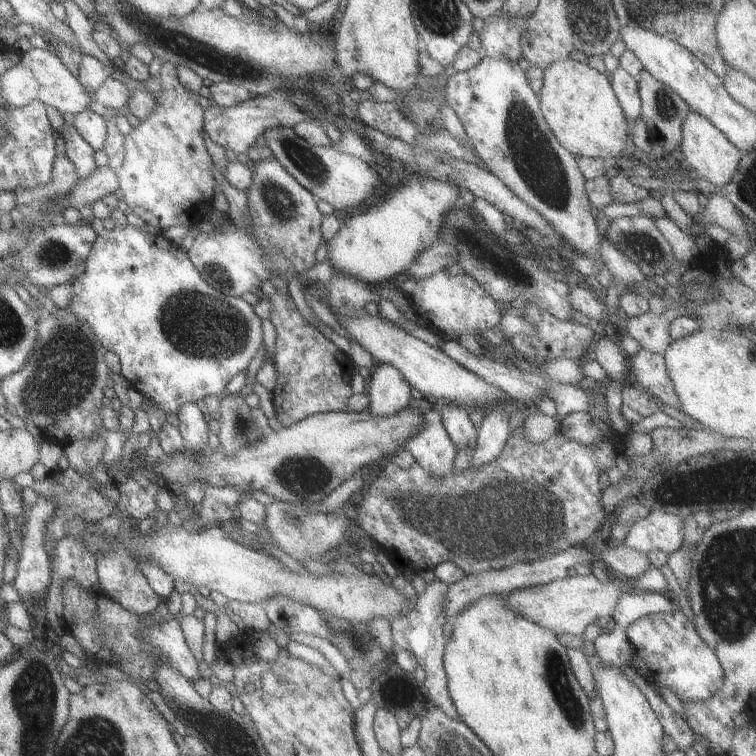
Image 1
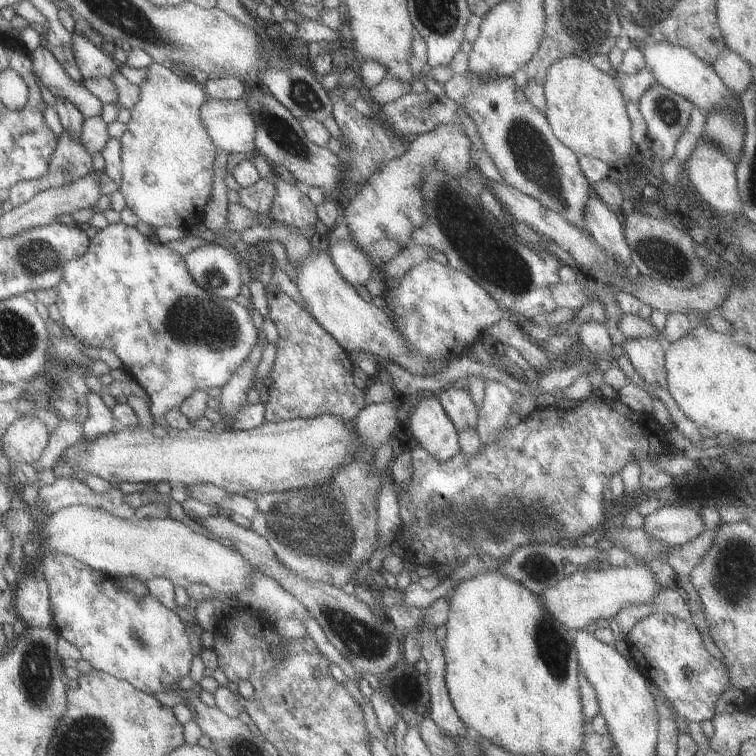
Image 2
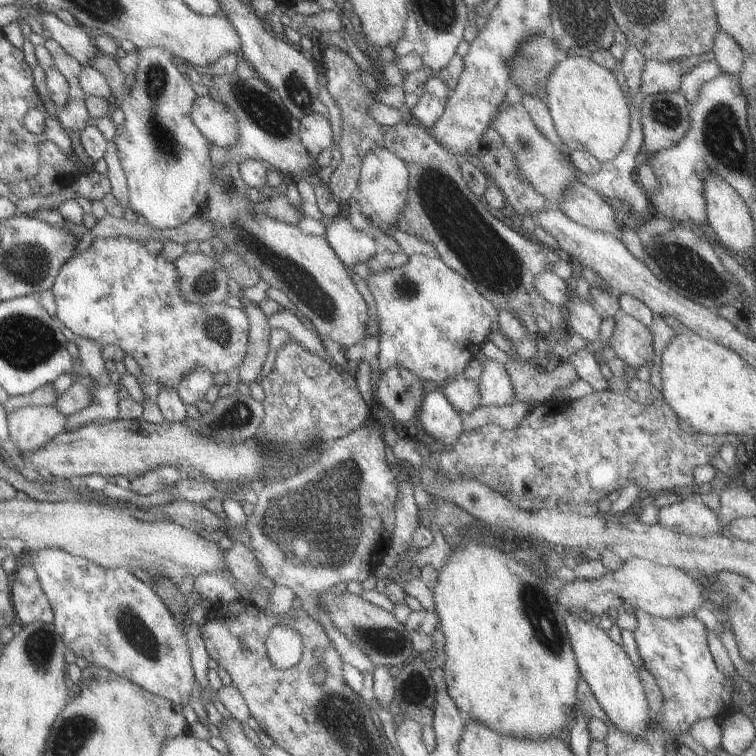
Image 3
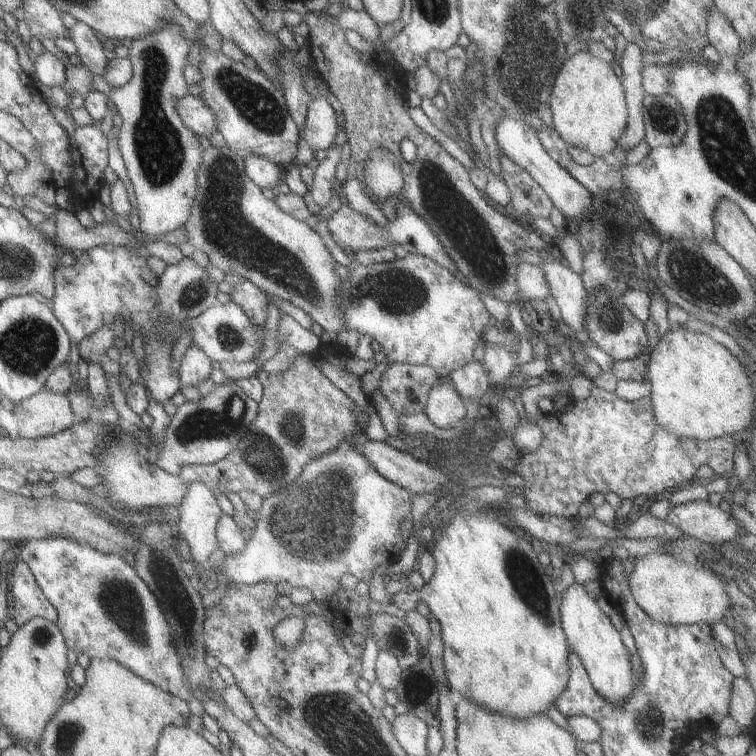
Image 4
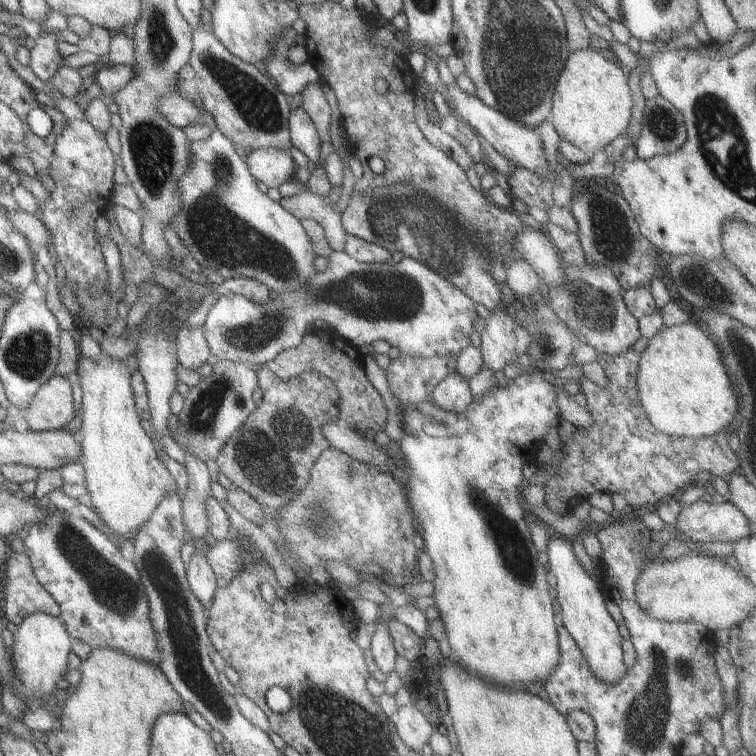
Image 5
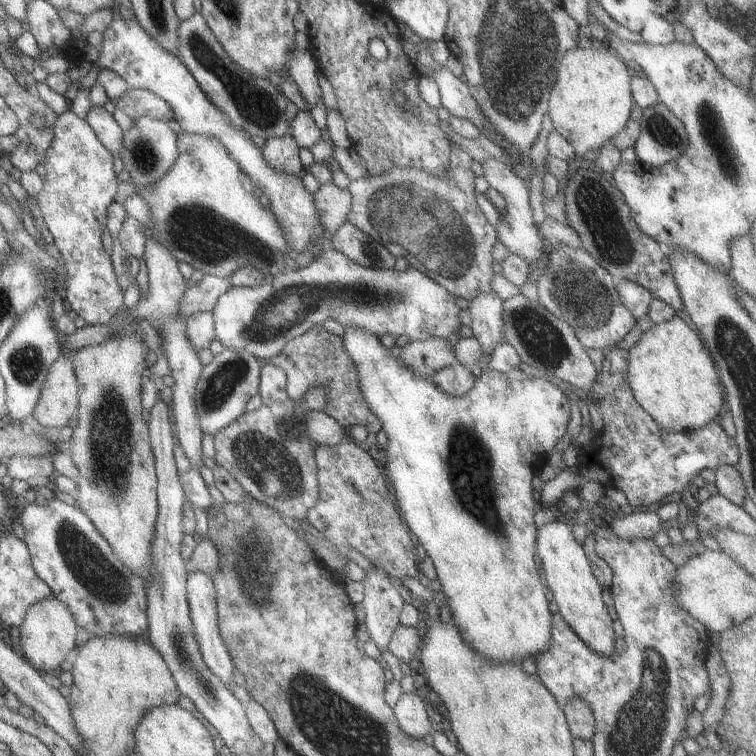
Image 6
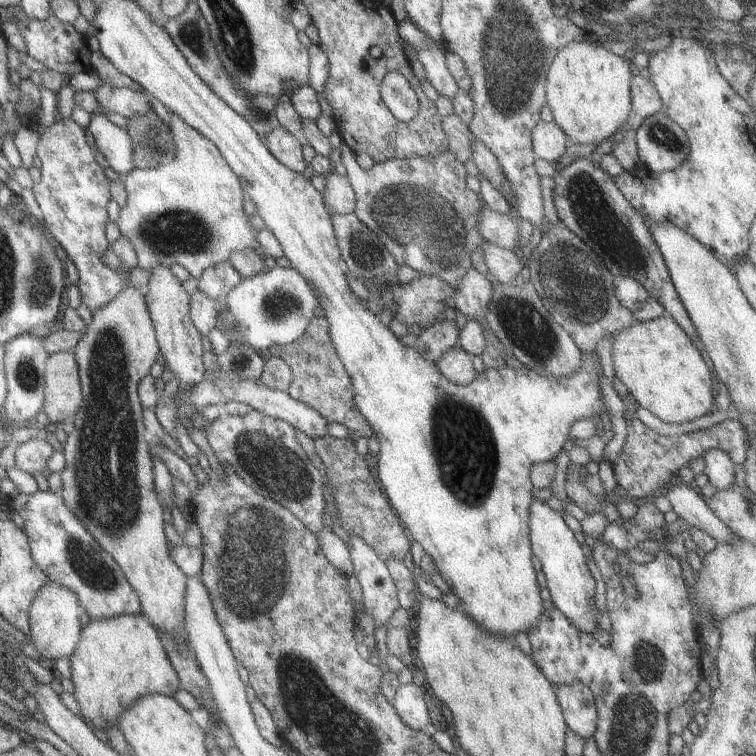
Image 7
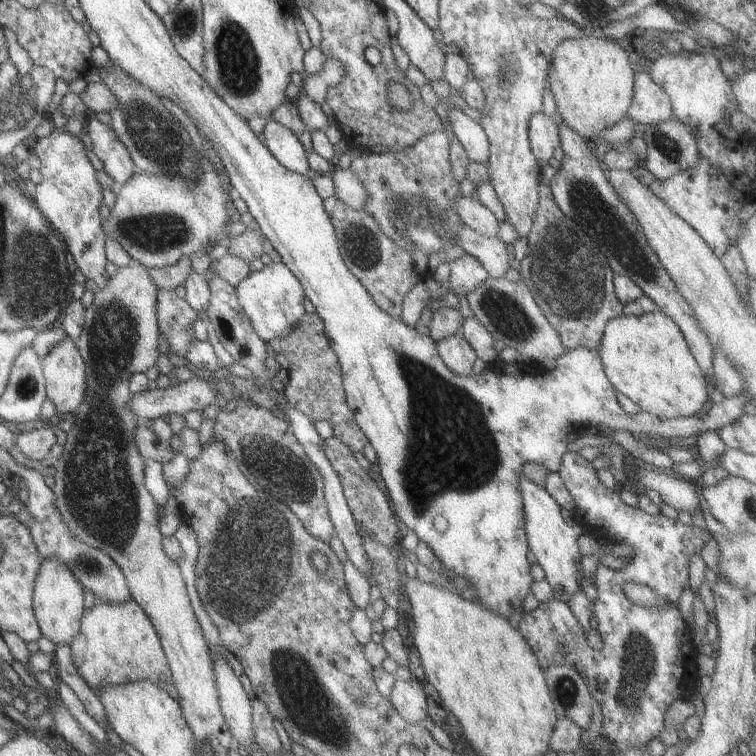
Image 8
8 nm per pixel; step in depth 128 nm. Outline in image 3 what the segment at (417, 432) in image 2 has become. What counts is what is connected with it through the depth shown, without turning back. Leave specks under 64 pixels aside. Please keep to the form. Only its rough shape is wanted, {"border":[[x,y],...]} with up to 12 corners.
{"border":[[425,393],[417,426],[433,441],[455,445],[463,415],[441,393]]}

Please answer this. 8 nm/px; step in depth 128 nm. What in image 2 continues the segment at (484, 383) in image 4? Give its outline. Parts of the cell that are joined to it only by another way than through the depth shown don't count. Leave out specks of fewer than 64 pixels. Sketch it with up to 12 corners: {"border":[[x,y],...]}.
{"border":[[447,384],[436,396],[458,433],[474,428],[466,389]]}

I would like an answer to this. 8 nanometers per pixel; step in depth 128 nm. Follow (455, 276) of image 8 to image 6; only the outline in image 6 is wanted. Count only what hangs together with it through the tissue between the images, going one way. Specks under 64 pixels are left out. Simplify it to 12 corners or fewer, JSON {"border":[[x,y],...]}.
{"border":[[478,292],[469,301],[471,332],[482,354],[504,341],[502,300]]}

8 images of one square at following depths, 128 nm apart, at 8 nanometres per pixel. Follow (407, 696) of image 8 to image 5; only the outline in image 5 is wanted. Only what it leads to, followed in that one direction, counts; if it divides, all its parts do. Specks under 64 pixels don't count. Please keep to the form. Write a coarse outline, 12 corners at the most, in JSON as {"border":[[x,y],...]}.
{"border":[[413,702],[388,719],[407,748],[420,752],[433,728]]}

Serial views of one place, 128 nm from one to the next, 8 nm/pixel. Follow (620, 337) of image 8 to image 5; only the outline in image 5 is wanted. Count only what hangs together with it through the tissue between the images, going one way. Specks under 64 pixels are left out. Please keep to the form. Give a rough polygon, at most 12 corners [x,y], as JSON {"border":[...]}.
{"border":[[698,323],[648,338],[633,381],[665,435],[725,432],[738,396]]}

